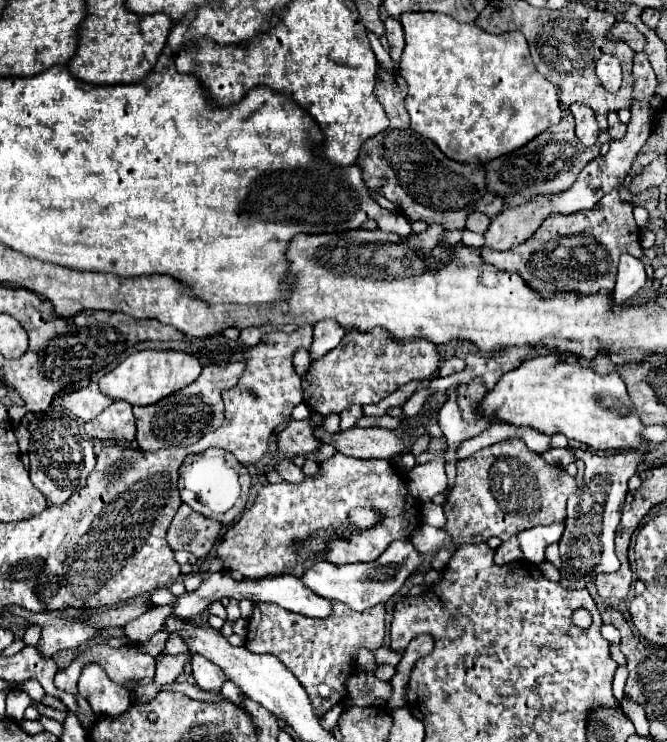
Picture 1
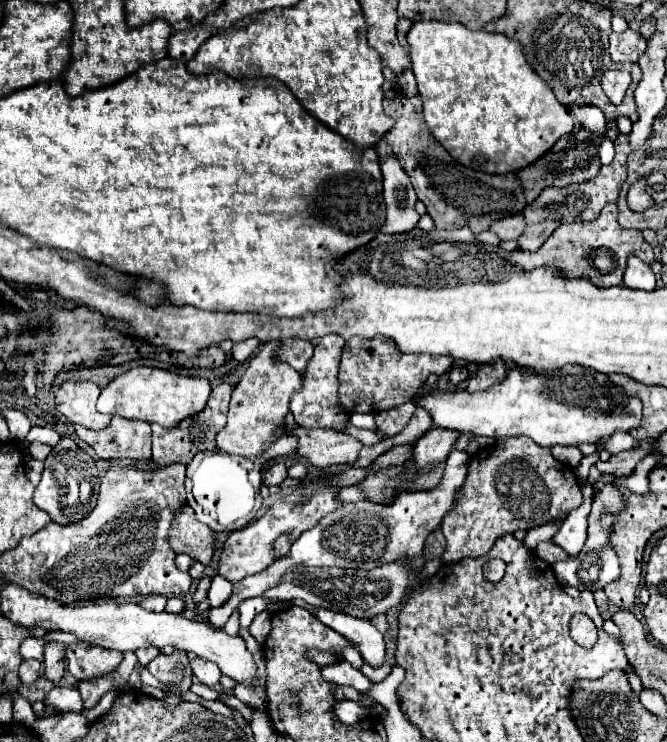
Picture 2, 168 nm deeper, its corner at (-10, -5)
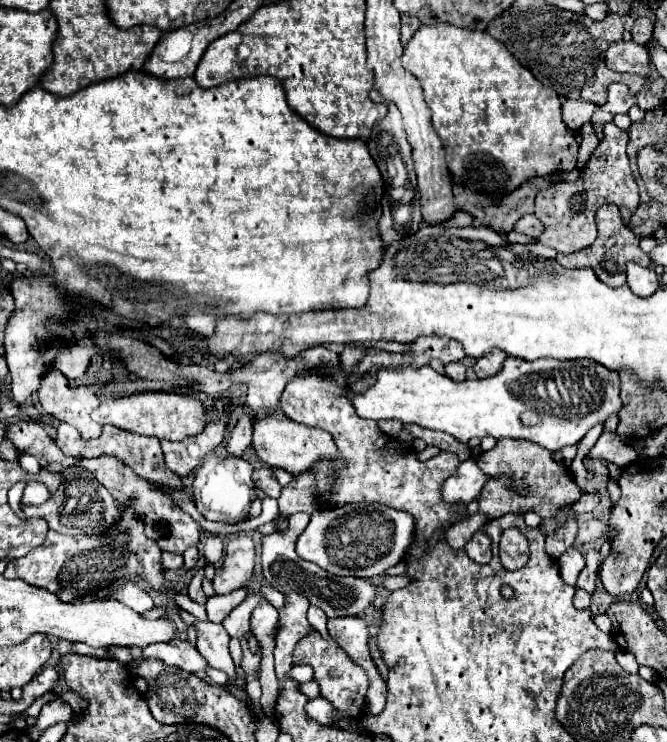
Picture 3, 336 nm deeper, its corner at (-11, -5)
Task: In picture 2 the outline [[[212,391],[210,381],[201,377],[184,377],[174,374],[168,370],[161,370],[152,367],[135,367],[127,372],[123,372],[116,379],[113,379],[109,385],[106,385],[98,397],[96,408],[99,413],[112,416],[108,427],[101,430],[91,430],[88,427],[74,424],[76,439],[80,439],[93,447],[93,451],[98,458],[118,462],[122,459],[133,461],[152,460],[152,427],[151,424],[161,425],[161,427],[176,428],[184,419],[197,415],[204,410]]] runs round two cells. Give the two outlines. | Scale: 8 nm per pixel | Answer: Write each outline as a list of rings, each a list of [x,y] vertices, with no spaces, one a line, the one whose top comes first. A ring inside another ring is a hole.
[[[141,366],[123,372],[106,385],[101,390],[96,408],[99,413],[176,428],[184,419],[189,419],[204,410],[211,391],[212,386],[208,379],[197,376],[184,377],[168,370]]]
[[[117,415],[112,416],[108,427],[101,430],[91,430],[88,427],[74,424],[74,432],[77,435],[76,439],[80,439],[93,447],[93,451],[98,458],[118,462],[122,459],[129,459],[133,461],[152,460],[152,427],[150,423],[142,421],[123,419]]]

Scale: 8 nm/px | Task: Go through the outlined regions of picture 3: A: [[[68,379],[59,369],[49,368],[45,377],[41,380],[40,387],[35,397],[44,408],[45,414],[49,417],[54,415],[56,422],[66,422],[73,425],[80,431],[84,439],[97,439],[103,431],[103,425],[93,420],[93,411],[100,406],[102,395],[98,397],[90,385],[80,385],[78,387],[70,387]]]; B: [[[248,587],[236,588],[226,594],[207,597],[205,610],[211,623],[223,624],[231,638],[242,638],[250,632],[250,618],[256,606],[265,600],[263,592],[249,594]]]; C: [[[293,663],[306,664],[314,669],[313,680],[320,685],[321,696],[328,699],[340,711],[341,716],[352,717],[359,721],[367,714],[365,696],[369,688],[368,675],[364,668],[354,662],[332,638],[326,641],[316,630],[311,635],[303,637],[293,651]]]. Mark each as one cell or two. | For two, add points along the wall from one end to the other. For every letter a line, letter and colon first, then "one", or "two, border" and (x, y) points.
A: one
B: two, border (248, 593), (223, 619), (223, 623)
C: one

